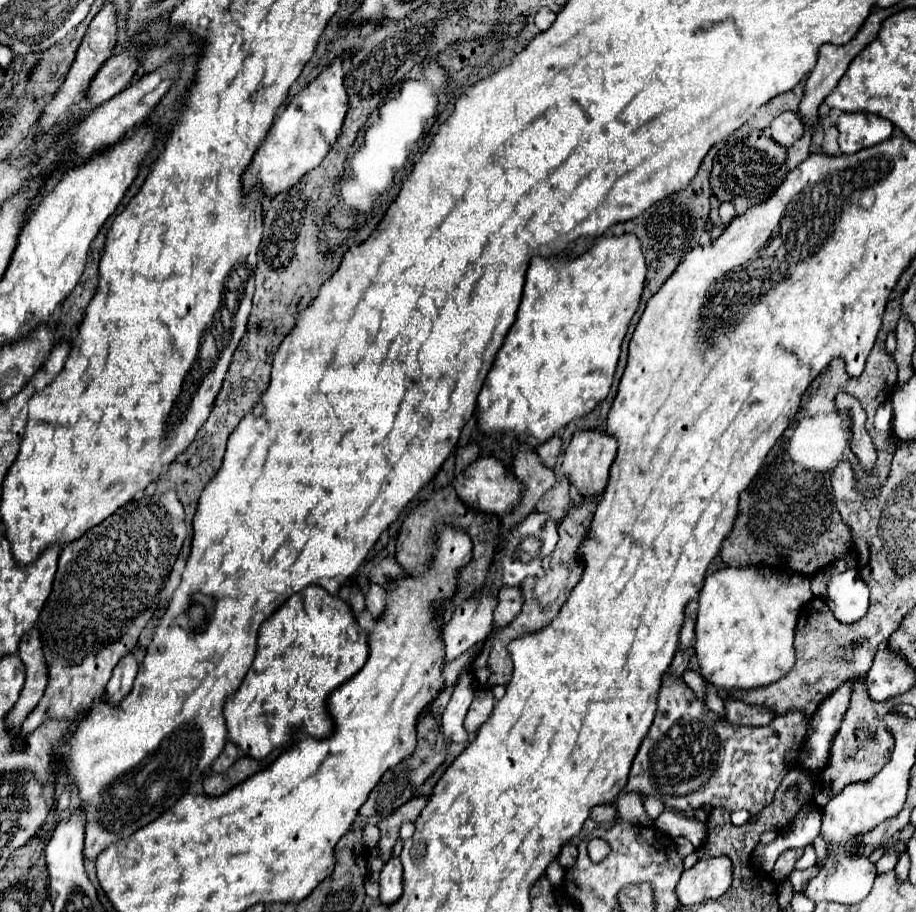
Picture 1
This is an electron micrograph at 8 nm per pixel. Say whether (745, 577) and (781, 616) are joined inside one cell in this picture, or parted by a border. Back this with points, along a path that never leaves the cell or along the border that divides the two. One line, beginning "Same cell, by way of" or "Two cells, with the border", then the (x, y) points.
Same cell, by way of (762, 599)

